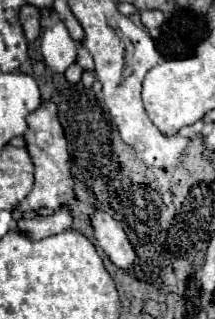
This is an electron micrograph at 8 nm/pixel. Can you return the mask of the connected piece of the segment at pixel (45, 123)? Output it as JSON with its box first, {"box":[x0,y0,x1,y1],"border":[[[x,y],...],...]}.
{"box":[19,102,73,212],"border":[[[41,102],[41,106],[27,118],[29,130],[23,136],[27,142],[27,152],[31,154],[33,166],[35,166],[35,188],[31,194],[19,204],[21,212],[31,212],[37,208],[59,208],[67,204],[73,194],[73,178],[69,172],[69,152],[67,152],[67,140],[63,134],[63,128],[57,120],[57,110],[53,102]]]}

